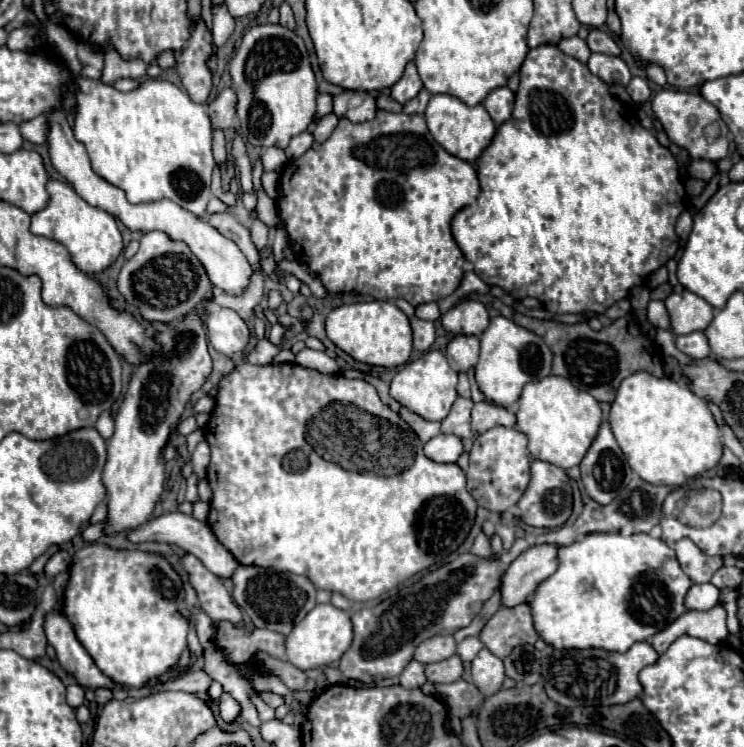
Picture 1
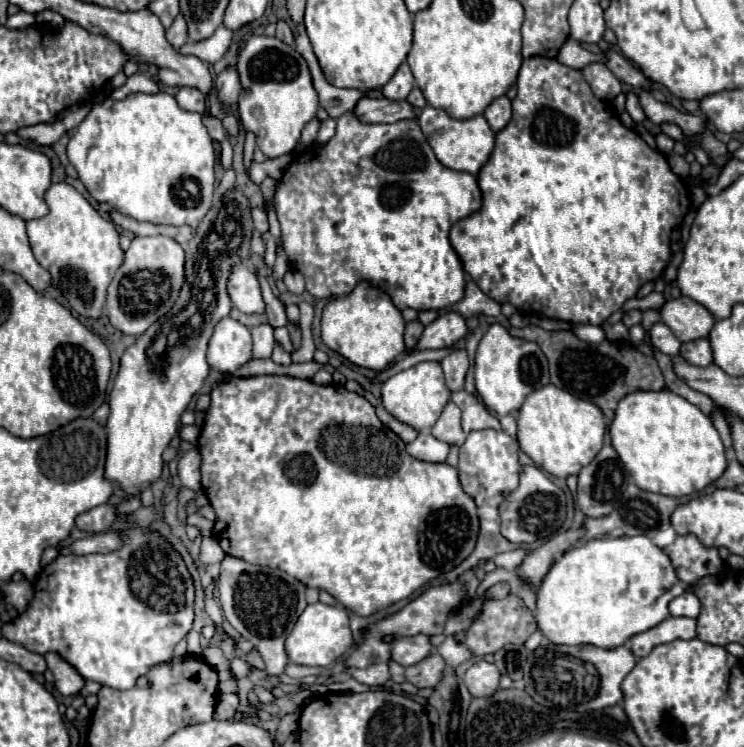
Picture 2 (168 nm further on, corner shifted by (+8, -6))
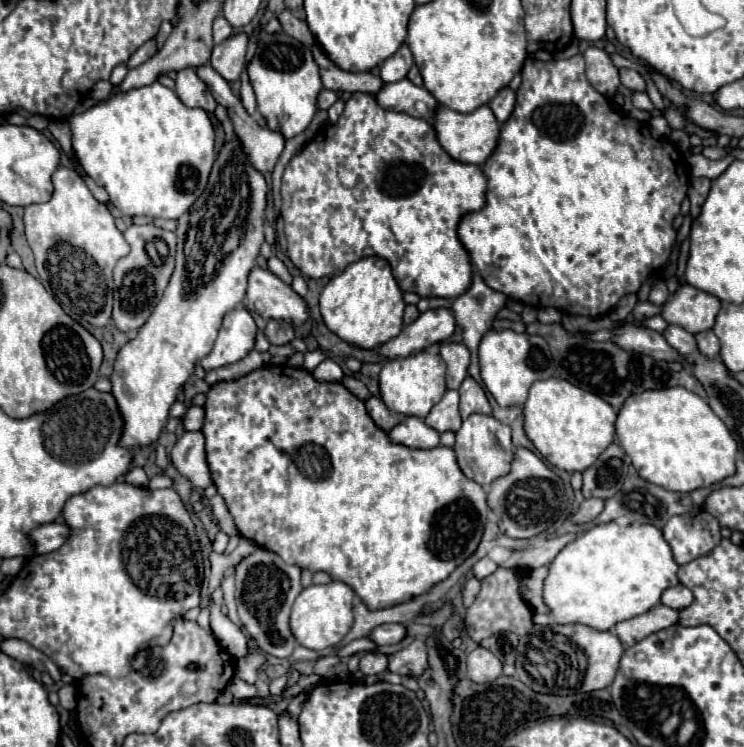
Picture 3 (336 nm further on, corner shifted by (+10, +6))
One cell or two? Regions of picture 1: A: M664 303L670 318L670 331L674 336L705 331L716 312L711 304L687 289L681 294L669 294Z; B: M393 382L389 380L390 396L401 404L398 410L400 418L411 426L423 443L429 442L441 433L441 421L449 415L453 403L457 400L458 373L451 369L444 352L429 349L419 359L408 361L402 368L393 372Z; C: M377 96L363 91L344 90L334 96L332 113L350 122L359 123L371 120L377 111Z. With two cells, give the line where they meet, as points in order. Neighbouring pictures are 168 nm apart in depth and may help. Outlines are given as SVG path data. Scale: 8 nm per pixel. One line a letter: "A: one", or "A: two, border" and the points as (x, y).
A: one
B: two, border (402, 407), (407, 407), (426, 419), (440, 421)
C: one

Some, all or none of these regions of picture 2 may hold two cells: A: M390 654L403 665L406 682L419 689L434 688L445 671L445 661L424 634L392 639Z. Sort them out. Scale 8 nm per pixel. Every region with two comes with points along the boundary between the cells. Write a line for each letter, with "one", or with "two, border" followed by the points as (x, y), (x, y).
A: two, border (434, 652), (429, 653), (416, 663), (404, 667)

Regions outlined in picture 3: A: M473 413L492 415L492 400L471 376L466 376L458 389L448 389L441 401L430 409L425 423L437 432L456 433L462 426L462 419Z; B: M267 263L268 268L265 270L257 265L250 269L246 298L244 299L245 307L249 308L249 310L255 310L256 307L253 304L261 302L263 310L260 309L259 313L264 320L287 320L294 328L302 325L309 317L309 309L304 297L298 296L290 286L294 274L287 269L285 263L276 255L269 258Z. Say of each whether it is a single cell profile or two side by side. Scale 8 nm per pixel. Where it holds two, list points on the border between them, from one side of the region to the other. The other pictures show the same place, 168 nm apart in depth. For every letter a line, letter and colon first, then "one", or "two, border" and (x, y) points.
A: two, border (458, 389), (458, 412), (461, 419)
B: two, border (267, 269), (278, 276), (289, 286)

